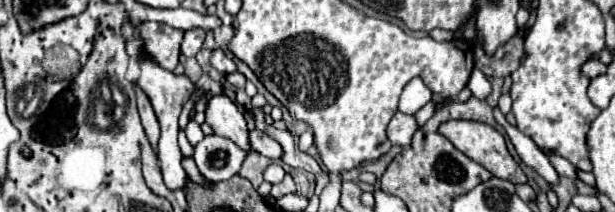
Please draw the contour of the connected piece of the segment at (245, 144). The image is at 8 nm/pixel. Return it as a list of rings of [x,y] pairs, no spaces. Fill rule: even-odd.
[[[225,94],[209,98],[209,106],[205,114],[207,114],[207,124],[213,128],[217,136],[233,140],[247,154],[253,152],[249,144],[249,128],[243,118],[243,112]]]

